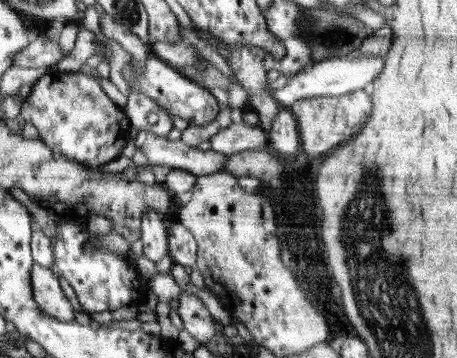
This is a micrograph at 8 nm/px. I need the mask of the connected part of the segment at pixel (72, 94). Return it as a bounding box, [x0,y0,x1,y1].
[20,70,130,168]

